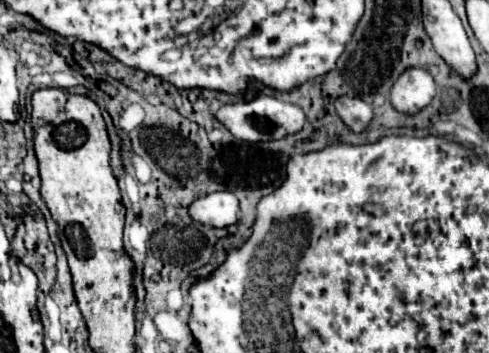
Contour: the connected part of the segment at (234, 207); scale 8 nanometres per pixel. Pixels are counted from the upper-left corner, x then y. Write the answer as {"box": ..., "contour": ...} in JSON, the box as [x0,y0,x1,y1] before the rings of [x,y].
{"box":[188,191,238,227],"contour":[[[216,191],[198,197],[188,213],[194,221],[210,227],[228,227],[238,221],[238,199],[230,191]]]}

